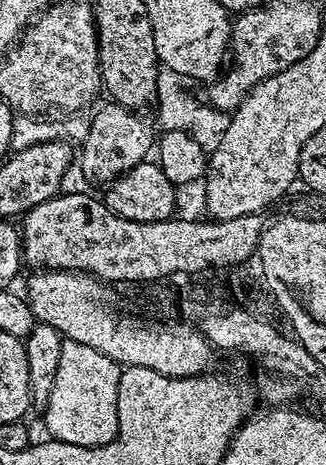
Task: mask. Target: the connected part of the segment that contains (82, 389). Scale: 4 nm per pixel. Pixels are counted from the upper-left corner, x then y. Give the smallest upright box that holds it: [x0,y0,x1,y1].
[43,339,122,448]

